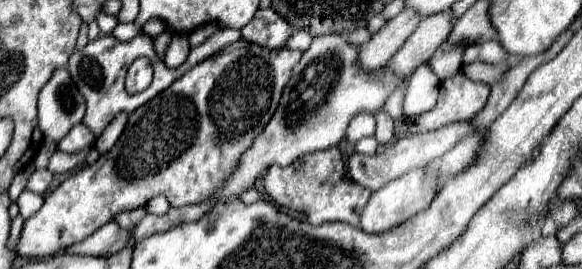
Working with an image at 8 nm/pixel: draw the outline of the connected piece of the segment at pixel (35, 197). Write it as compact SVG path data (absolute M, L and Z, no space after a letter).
M24 190L18 198L18 206L20 206L20 216L26 220L32 214L36 214L44 204L44 196L42 194L34 194L30 190Z

